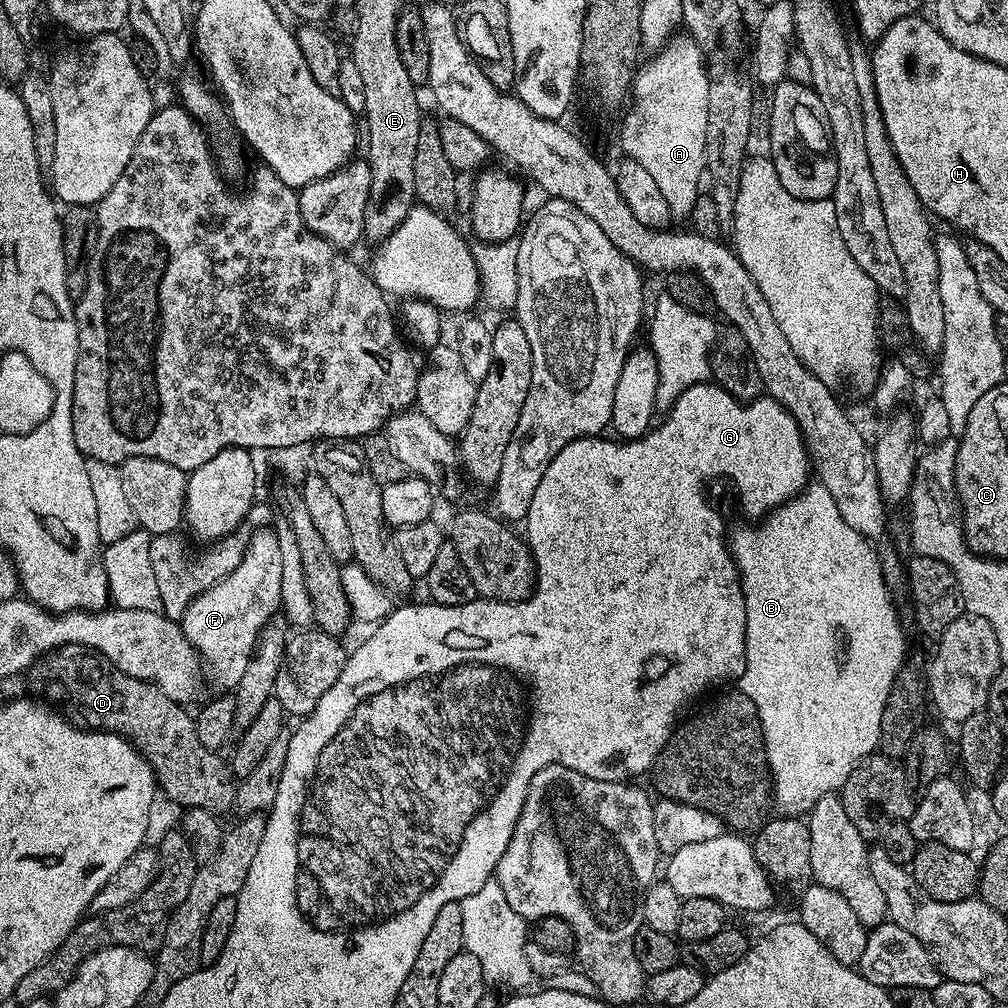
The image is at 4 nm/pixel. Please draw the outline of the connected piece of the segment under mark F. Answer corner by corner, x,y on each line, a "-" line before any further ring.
256,530
247,541
245,556
237,568
216,584
189,602
188,609
182,619
182,627
190,646
194,646
205,665
212,667
212,676
221,684
221,689
235,689
236,684
246,674
246,666
250,666
250,658
254,654
256,644
260,640
260,631
266,627
277,614
282,594
282,561
278,548
278,538
272,530

